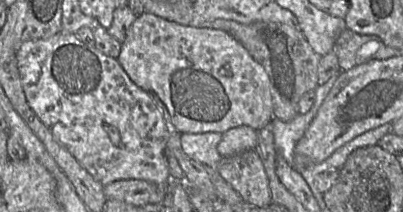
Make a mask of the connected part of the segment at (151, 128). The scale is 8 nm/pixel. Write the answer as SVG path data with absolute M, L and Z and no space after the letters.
M58 33L47 39L24 42L17 52L18 70L22 81L27 102L39 119L51 130L56 140L67 149L84 167L92 177L102 185L117 180L141 179L168 185L170 178L169 168L164 158L163 151L169 138L168 128L164 120L165 106L153 93L137 86L125 72L117 58L107 56L99 51L94 44L80 41L75 34Z

